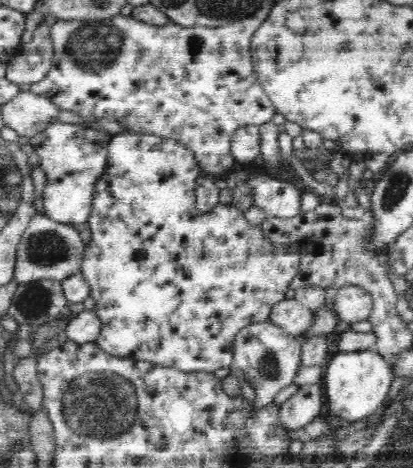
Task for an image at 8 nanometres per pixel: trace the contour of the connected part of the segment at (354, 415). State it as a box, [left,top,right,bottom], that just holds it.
[321,350,396,423]

